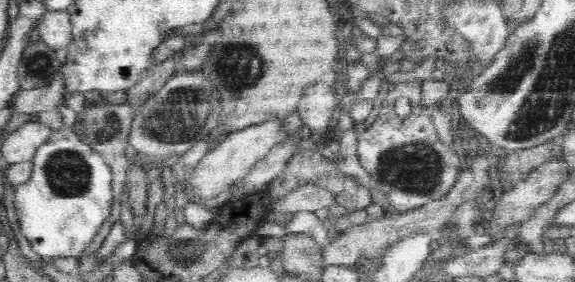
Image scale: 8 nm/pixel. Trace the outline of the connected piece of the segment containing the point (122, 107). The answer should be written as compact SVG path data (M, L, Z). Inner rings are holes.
M102 99L101 101L93 101L92 103L85 104L84 108L80 112L76 112L76 122L73 128L70 128L83 143L88 144L95 152L98 152L106 160L108 165L112 168L114 173L114 179L111 180L111 193L113 194L113 202L111 205L111 216L103 222L102 229L99 230L99 234L93 238L93 242L85 248L85 252L81 256L77 256L78 261L82 256L94 254L99 250L101 244L107 237L110 231L110 227L115 221L120 218L121 201L123 186L126 185L126 174L129 170L129 162L125 158L125 150L129 143L129 136L131 132L131 126L133 126L133 107L126 101L123 104L114 104L113 101L107 101ZM91 248L91 252L87 254L87 250Z

